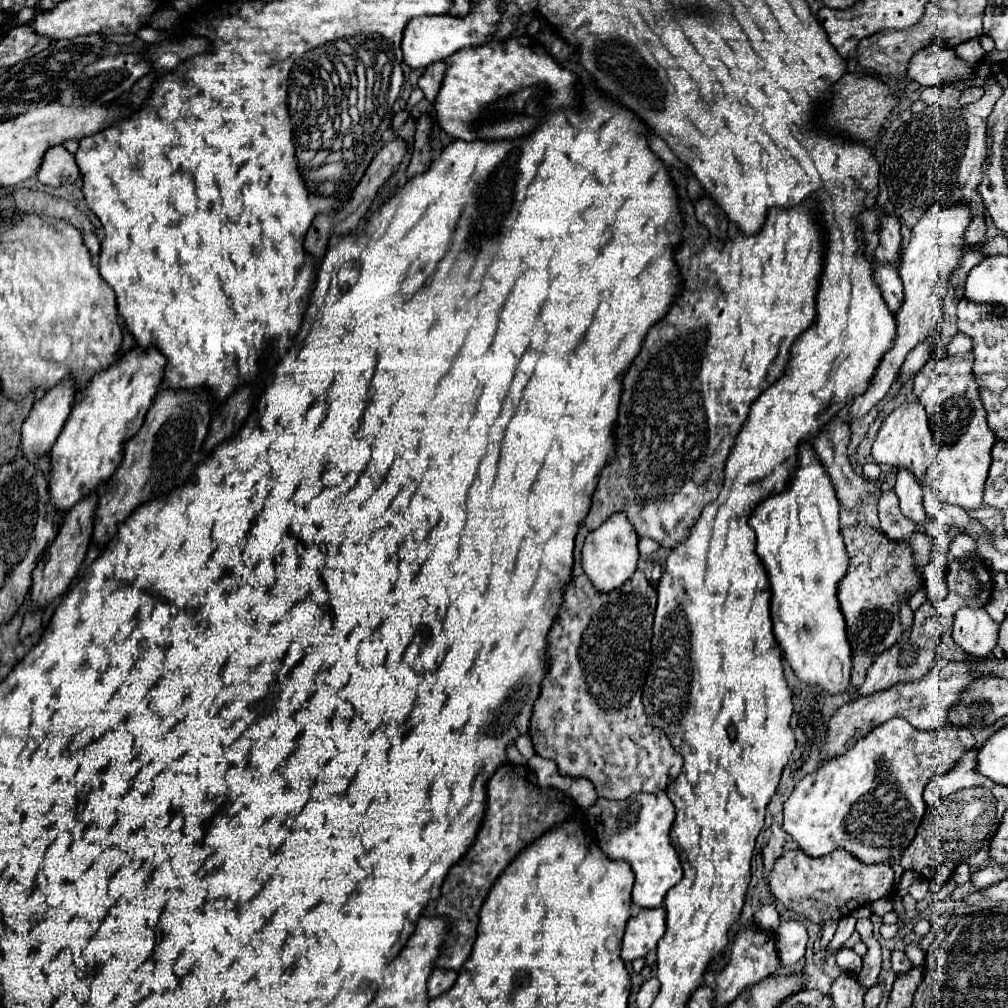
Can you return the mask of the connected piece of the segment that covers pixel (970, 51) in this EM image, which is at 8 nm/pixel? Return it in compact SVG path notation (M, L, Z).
M972 38L972 40L962 42L962 44L956 48L956 54L958 54L962 60L972 60L972 62L980 62L982 56L986 56L984 48L980 46L980 38Z

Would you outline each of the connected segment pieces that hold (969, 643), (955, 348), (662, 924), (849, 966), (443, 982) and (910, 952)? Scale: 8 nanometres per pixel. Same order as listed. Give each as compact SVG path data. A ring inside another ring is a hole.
M962 608L954 618L954 642L974 658L990 656L998 640L998 624L984 608Z
M959 332L957 333L951 342L946 347L946 352L948 355L955 355L958 353L965 353L972 350L972 341L968 340L965 334Z
M646 908L638 910L626 926L622 940L622 960L624 964L644 958L650 950L656 948L656 942L664 936L666 930L666 910L664 908Z
M842 948L836 952L836 962L846 974L852 974L852 976L858 976L858 970L862 968L862 958L848 948Z
M434 968L430 978L428 978L428 998L438 998L446 990L450 990L454 982L456 982L456 972L454 970Z
M912 942L905 947L904 951L914 966L923 965L925 955L919 944Z

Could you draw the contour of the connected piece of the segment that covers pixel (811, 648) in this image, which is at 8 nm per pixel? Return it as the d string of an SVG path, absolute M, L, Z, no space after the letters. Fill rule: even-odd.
M802 446L798 470L792 476L788 488L780 494L772 494L758 504L750 518L750 526L756 532L756 554L760 556L772 586L770 614L776 624L778 646L794 670L794 674L810 684L820 686L828 694L840 694L850 684L852 674L852 648L846 638L846 622L838 610L838 582L848 570L848 554L844 540L840 536L838 524L838 498L834 486L814 454L812 446Z

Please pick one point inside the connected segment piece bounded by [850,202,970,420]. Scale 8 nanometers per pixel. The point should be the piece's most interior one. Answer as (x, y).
(937, 246)

